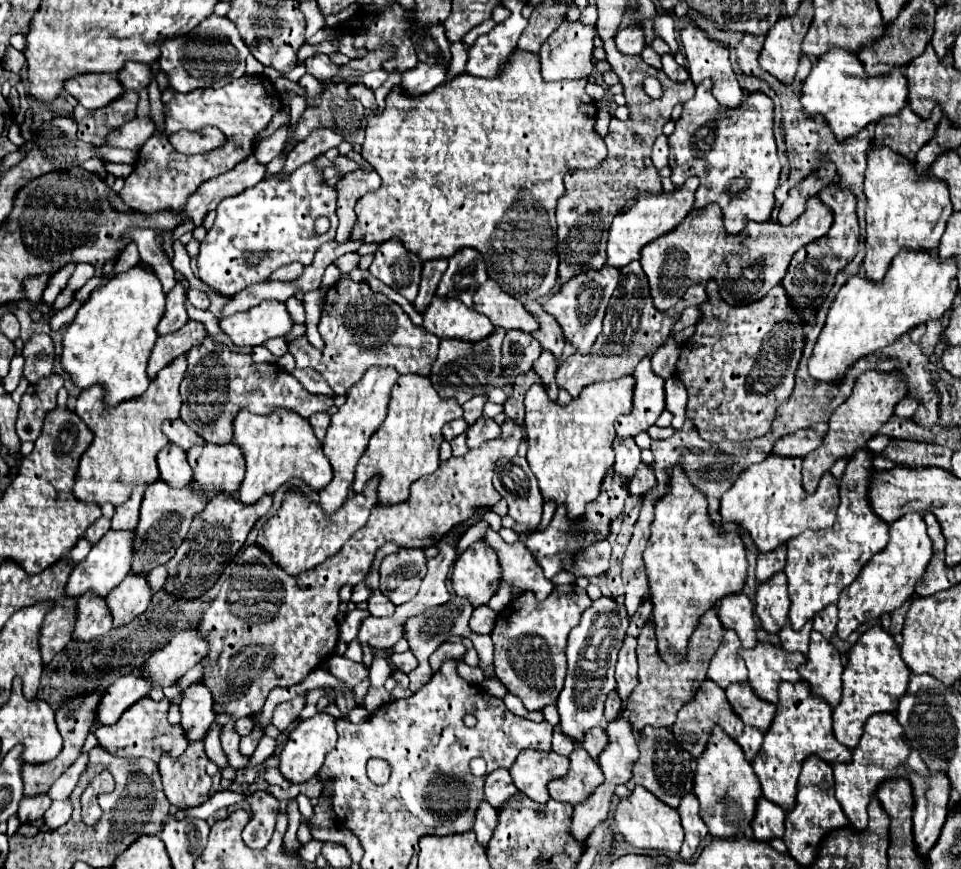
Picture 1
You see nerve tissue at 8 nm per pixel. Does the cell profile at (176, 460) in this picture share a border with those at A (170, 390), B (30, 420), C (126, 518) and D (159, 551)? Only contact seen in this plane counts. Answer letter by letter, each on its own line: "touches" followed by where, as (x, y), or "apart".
A: touches (157, 462)
B: apart
C: apart
D: touches (172, 485)

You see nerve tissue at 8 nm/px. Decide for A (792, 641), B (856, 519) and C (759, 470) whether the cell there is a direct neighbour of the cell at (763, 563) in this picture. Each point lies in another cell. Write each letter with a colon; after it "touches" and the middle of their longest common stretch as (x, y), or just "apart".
A: apart
B: touches (785, 558)
C: touches (773, 550)

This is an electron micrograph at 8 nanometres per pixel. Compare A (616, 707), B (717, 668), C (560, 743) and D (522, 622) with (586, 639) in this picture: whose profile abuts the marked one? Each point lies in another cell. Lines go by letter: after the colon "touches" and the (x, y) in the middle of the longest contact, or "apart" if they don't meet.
A: touches (604, 703)
B: apart
C: touches (566, 735)
D: touches (565, 654)

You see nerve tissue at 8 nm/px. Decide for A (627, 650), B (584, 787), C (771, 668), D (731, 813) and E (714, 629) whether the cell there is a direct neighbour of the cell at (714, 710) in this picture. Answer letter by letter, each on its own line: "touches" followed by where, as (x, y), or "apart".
A: apart
B: apart
C: apart
D: touches (711, 737)
E: touches (687, 702)

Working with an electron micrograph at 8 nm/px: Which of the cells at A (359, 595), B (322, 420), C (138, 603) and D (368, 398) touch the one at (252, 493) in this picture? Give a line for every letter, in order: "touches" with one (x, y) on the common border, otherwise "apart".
A: apart
B: touches (312, 431)
C: apart
D: touches (329, 465)

